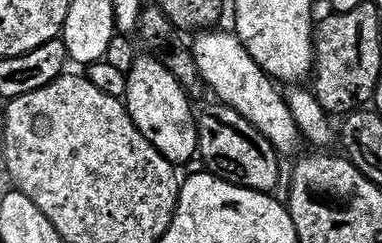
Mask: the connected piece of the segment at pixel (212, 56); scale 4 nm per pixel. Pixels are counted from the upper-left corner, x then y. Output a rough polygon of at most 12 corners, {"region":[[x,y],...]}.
{"region":[[228,31],[192,46],[201,80],[268,138],[298,139],[285,94]]}

